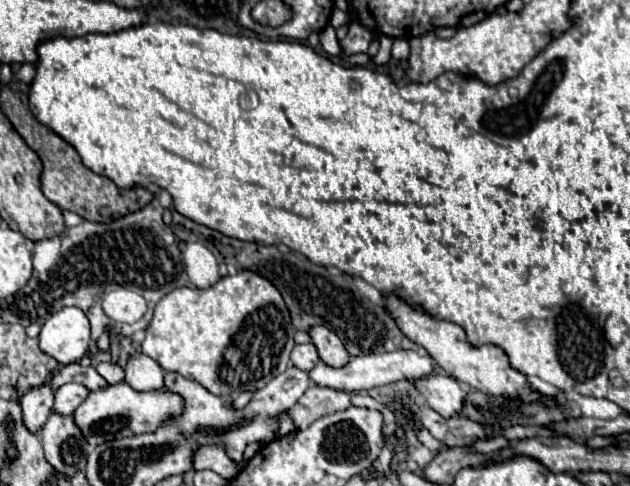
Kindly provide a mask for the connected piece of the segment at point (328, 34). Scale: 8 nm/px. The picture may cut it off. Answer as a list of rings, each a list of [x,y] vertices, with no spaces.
[[[331,24],[321,30],[319,40],[321,40],[323,50],[325,50],[329,56],[337,56],[337,54],[341,52],[341,50],[339,50],[339,40],[337,40],[337,36],[335,36],[335,28],[333,28]]]

